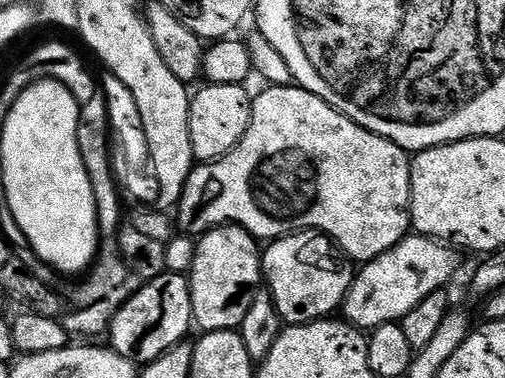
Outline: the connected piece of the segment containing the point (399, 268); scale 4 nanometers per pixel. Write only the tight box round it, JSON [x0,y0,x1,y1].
[340,237,459,331]

